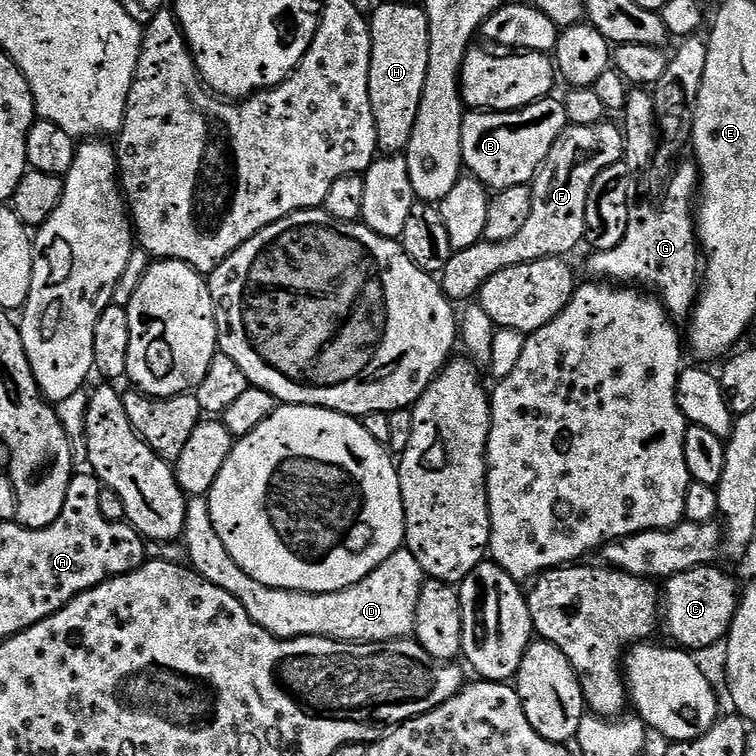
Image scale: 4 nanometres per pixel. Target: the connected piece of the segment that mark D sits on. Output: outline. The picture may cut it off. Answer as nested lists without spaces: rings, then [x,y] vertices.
[[[207,495],[188,500],[182,544],[188,547],[191,567],[203,580],[209,580],[214,586],[234,594],[252,621],[275,636],[331,636],[334,640],[375,642],[413,635],[418,598],[426,577],[414,554],[407,550],[390,554],[390,558],[386,558],[386,562],[379,564],[369,576],[362,578],[362,582],[341,592],[314,596],[310,592],[271,588],[250,578],[250,574],[246,574],[246,570],[242,570],[238,562],[230,558],[226,546],[222,546],[222,538],[218,538],[218,530],[214,530]]]

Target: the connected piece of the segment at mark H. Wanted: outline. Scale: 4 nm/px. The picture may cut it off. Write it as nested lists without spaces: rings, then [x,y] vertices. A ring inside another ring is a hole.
[[[380,4],[370,12],[370,106],[374,110],[376,146],[384,154],[400,154],[407,149],[422,90],[428,73],[428,16],[416,4]]]

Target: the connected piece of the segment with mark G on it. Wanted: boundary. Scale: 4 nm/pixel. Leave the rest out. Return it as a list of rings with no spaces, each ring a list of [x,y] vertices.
[[[691,163],[683,164],[679,165],[678,171],[667,185],[668,201],[664,204],[664,212],[648,212],[645,214],[644,220],[629,219],[626,234],[622,238],[622,242],[618,242],[618,246],[614,246],[614,250],[593,251],[592,257],[588,260],[588,272],[592,275],[589,277],[603,278],[608,282],[619,282],[624,286],[649,284],[650,287],[657,288],[660,291],[659,299],[673,317],[687,317],[691,313],[702,287],[702,249],[696,234],[693,208],[693,197],[698,192],[698,172]]]

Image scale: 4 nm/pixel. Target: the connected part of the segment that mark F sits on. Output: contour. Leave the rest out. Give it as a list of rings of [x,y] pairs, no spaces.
[[[609,122],[578,126],[573,124],[554,142],[550,154],[536,173],[532,189],[532,213],[526,226],[506,242],[481,242],[461,252],[453,251],[450,262],[439,273],[440,289],[453,302],[468,302],[494,274],[510,266],[529,264],[551,256],[567,257],[585,239],[586,202],[594,178],[612,164],[621,163],[624,154],[624,133]]]

